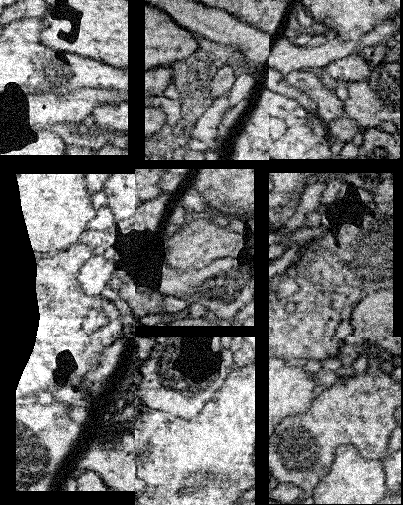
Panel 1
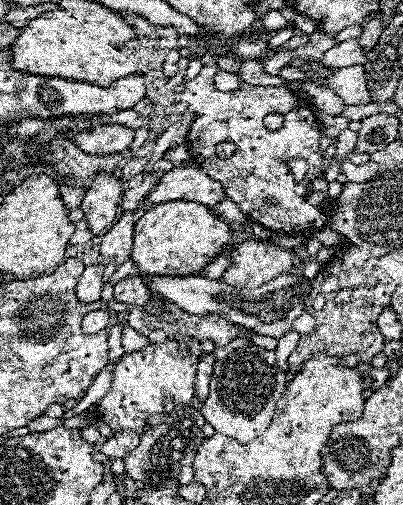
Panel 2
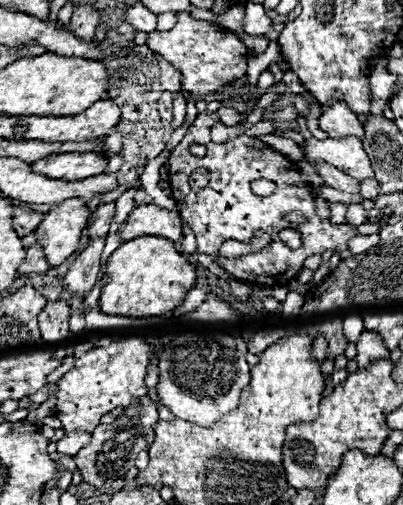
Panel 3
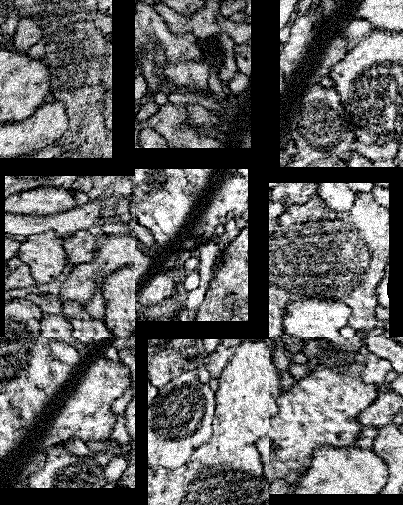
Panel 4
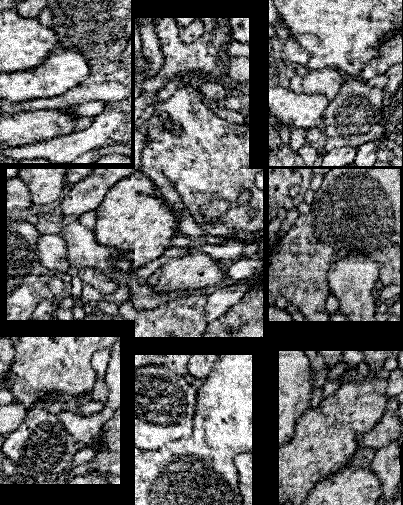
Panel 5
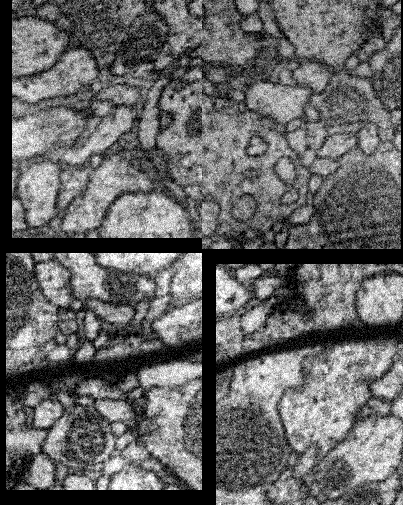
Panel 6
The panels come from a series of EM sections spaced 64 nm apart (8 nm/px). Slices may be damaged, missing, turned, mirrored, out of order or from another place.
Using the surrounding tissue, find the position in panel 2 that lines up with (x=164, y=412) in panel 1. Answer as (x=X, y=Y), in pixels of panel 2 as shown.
(x=227, y=433)

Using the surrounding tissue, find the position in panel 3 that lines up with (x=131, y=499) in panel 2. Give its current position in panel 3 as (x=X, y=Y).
(x=85, y=496)

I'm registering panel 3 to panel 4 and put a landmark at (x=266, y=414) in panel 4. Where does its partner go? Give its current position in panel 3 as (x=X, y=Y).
(x=297, y=401)

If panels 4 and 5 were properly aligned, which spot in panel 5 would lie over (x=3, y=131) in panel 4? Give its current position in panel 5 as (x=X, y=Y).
(x=18, y=76)

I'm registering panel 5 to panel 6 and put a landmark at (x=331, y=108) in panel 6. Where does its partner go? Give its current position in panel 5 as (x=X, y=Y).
(x=340, y=120)

